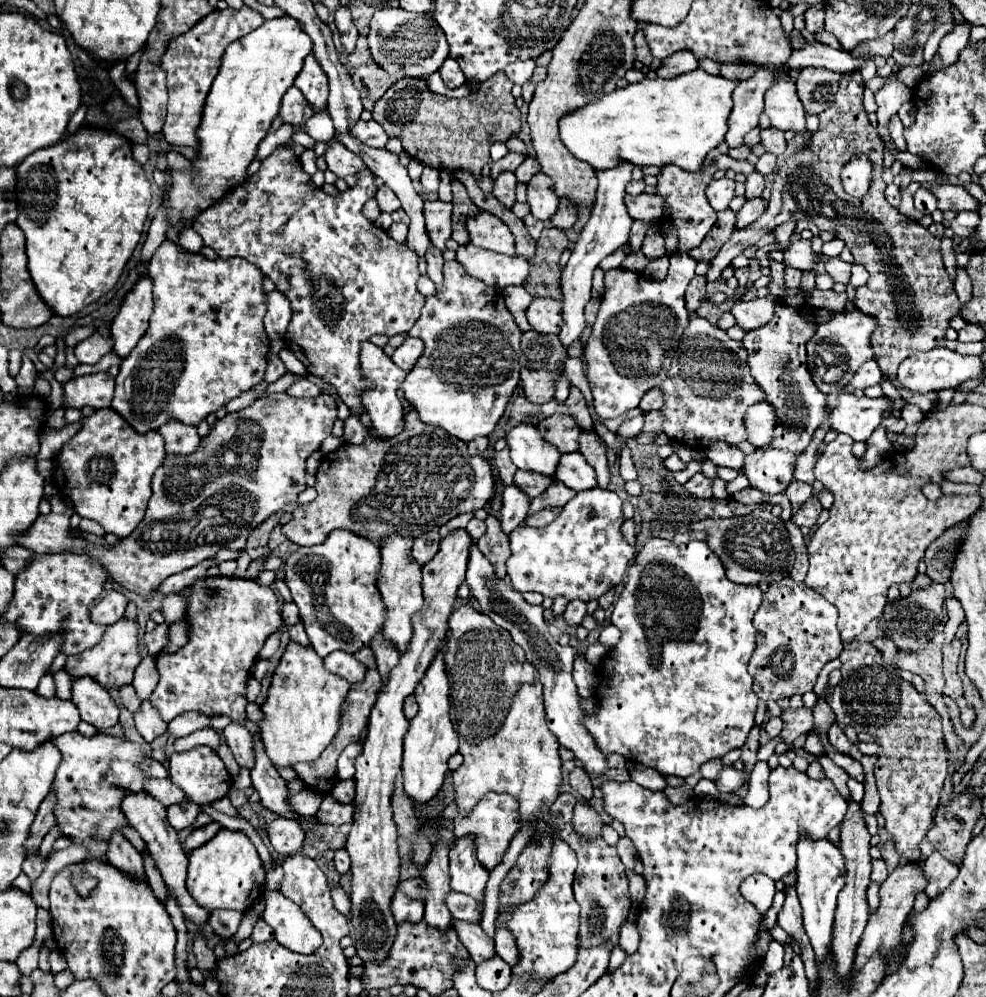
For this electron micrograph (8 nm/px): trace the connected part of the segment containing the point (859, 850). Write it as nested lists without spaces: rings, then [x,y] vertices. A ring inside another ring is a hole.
[[[851,801],[849,811],[843,819],[841,827],[841,853],[847,863],[847,883],[841,889],[841,895],[837,899],[837,911],[835,911],[835,927],[833,927],[833,955],[837,961],[837,975],[847,979],[849,971],[853,969],[853,953],[861,939],[861,933],[867,925],[869,917],[869,905],[867,905],[867,887],[869,887],[869,873],[871,873],[871,855],[869,855],[869,831],[865,827],[865,821],[861,817],[861,805]]]

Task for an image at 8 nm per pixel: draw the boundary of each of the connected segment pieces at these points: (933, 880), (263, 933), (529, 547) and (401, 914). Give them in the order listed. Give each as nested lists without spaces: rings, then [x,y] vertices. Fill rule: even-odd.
[[[931,853],[925,861],[923,861],[923,873],[927,877],[927,887],[925,887],[925,893],[927,895],[941,895],[949,885],[951,881],[957,877],[957,867],[949,861],[945,861],[941,855]]]
[[[259,919],[257,925],[255,925],[255,929],[253,929],[253,933],[251,933],[251,939],[253,939],[255,943],[271,941],[271,939],[273,939],[273,929],[271,929],[263,919]]]
[[[593,487],[589,491],[579,491],[565,507],[563,513],[547,527],[535,529],[535,527],[523,527],[519,525],[511,535],[511,557],[507,561],[507,575],[511,577],[511,583],[517,591],[537,591],[541,595],[547,595],[555,599],[557,595],[563,595],[565,599],[597,599],[603,595],[609,587],[615,587],[621,583],[625,569],[635,559],[637,549],[629,545],[621,537],[621,525],[623,525],[623,513],[621,513],[621,497],[615,491]]]
[[[395,893],[393,901],[391,901],[391,911],[393,911],[393,917],[397,919],[397,923],[403,923],[403,921],[409,921],[409,923],[417,923],[423,919],[423,907],[425,903],[421,901],[415,901],[415,899],[409,899],[405,897],[403,893]]]

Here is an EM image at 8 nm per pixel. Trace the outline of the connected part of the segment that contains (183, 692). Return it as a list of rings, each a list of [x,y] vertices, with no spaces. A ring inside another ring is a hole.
[[[225,575],[199,579],[193,585],[181,589],[179,593],[187,603],[185,621],[189,623],[189,641],[175,653],[161,651],[155,657],[161,679],[151,693],[151,703],[166,723],[185,711],[199,711],[205,717],[229,715],[233,723],[243,725],[243,721],[247,719],[245,707],[249,703],[245,697],[245,687],[251,679],[251,667],[255,665],[267,637],[283,625],[281,601],[269,587],[261,587],[253,579],[235,579]]]

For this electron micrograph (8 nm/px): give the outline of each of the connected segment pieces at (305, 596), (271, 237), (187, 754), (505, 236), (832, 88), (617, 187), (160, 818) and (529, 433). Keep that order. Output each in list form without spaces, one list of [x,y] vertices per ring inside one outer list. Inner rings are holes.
[[[335,529],[325,543],[299,547],[285,559],[285,583],[299,607],[311,647],[319,657],[327,657],[333,651],[355,653],[381,631],[385,605],[377,589],[379,571],[379,547],[345,529]]]
[[[285,143],[279,145],[269,159],[261,161],[257,175],[247,179],[245,185],[247,187],[227,191],[211,209],[201,211],[191,227],[203,237],[205,245],[217,251],[219,257],[235,255],[255,263],[263,275],[289,297],[293,319],[289,323],[287,343],[289,347],[299,347],[291,351],[307,367],[307,373],[335,385],[339,397],[353,413],[363,413],[365,409],[359,401],[359,393],[367,383],[359,373],[359,343],[373,335],[397,335],[401,331],[411,331],[419,319],[421,307],[425,305],[425,297],[417,291],[417,281],[421,277],[417,269],[419,257],[407,245],[393,241],[383,229],[363,215],[363,203],[377,191],[375,175],[371,171],[363,171],[355,187],[331,197],[313,185],[291,143]]]
[[[199,745],[199,747],[193,747],[189,751],[183,751],[183,753],[173,753],[169,757],[169,779],[195,803],[199,805],[207,805],[207,803],[213,803],[221,797],[225,797],[229,793],[229,789],[233,787],[233,779],[231,775],[227,773],[225,765],[221,763],[221,757],[217,755],[217,751],[205,747],[205,745]]]
[[[481,211],[477,217],[469,219],[467,231],[469,231],[471,243],[475,247],[491,249],[491,251],[505,253],[505,255],[515,253],[515,243],[513,243],[511,231],[505,227],[505,223],[501,223],[501,219],[497,219],[491,213]]]
[[[807,67],[799,73],[797,93],[807,115],[821,113],[833,103],[839,79],[841,75],[817,67]]]
[[[617,163],[617,167],[611,167],[609,171],[599,171],[597,179],[599,179],[599,189],[597,189],[597,199],[595,199],[595,207],[591,211],[591,219],[587,221],[587,225],[583,227],[579,241],[573,249],[573,255],[569,259],[569,263],[563,269],[561,275],[561,289],[563,289],[563,327],[559,333],[561,343],[567,347],[569,343],[581,339],[581,333],[585,329],[585,319],[583,319],[583,307],[585,303],[591,299],[591,277],[593,271],[597,269],[597,265],[601,263],[603,257],[611,255],[613,251],[617,251],[619,247],[627,245],[629,239],[629,229],[633,219],[627,213],[625,207],[625,185],[631,181],[631,171],[633,167],[629,167],[629,163]]]
[[[141,791],[141,795],[125,795],[125,799],[121,799],[121,811],[123,815],[129,819],[129,825],[133,829],[139,831],[139,835],[143,837],[143,841],[147,843],[149,853],[155,859],[155,865],[159,867],[163,881],[167,885],[167,889],[173,893],[173,897],[177,899],[177,903],[181,905],[181,911],[187,919],[195,921],[195,923],[205,923],[209,919],[209,911],[205,911],[205,907],[201,907],[185,889],[185,873],[187,873],[187,855],[183,851],[183,847],[179,845],[177,839],[177,831],[173,831],[173,827],[169,825],[167,817],[165,817],[165,805],[161,805],[159,801],[155,801],[149,793]]]
[[[521,421],[507,433],[507,447],[511,451],[511,461],[519,469],[537,471],[543,475],[553,475],[561,453],[551,443],[541,439],[537,425],[531,421]]]

